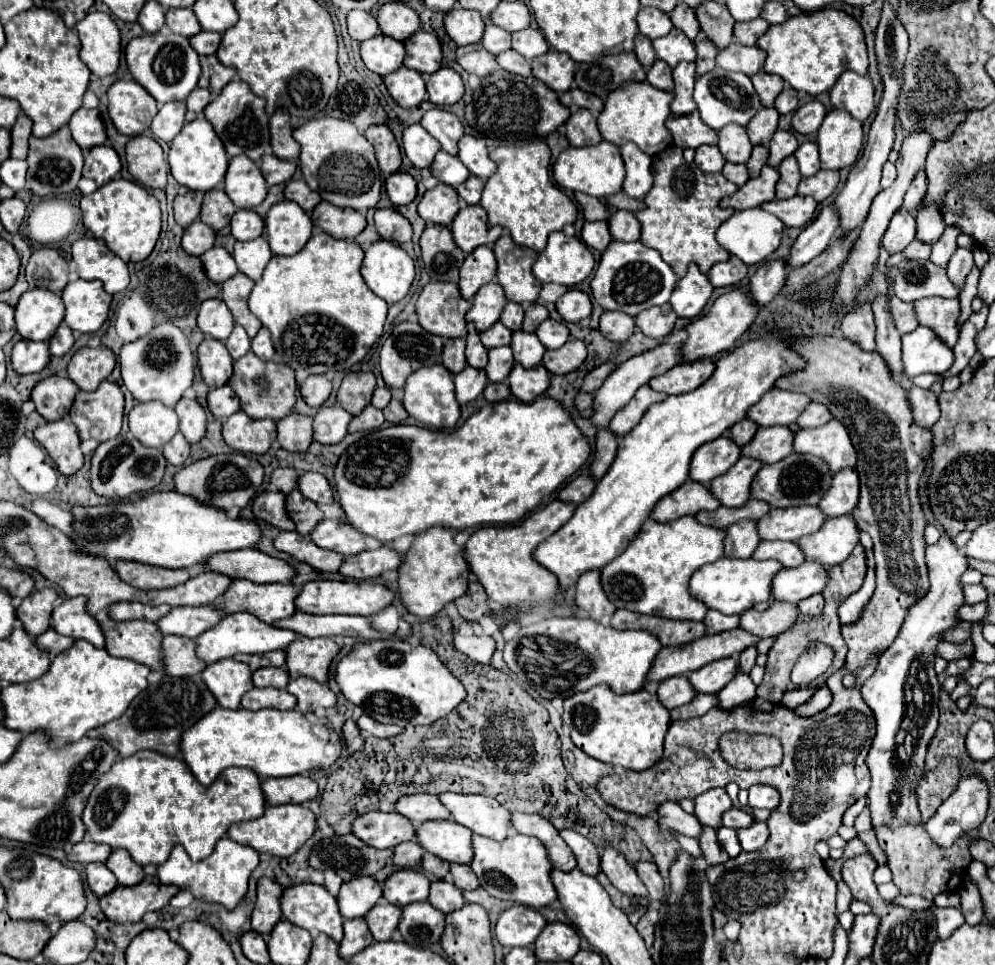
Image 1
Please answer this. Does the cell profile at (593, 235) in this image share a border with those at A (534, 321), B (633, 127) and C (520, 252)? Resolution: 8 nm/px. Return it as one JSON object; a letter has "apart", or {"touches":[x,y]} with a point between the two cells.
{"A":"apart","B":"apart","C":"apart"}

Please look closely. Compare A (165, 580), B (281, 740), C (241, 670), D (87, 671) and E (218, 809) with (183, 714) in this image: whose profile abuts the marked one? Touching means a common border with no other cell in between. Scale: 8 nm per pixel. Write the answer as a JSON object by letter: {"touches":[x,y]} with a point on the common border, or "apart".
{"A":"apart","B":{"touches":[191,726]},"C":{"touches":[209,690]},"D":{"touches":[121,714]},"E":{"touches":[150,750]}}

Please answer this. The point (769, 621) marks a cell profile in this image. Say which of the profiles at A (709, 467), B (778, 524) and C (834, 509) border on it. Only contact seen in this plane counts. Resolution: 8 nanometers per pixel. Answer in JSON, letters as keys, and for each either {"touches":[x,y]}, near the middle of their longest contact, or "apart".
{"A":"apart","B":"apart","C":"apart"}

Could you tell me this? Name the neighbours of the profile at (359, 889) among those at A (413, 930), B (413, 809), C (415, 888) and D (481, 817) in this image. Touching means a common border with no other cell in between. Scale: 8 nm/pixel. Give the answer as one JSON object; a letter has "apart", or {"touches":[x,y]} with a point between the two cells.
{"A":"apart","B":"apart","C":{"touches":[381,892]},"D":"apart"}

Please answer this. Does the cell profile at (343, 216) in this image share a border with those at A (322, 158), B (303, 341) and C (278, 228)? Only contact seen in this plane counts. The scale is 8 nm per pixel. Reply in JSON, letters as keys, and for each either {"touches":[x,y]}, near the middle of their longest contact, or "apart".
{"A":{"touches":[343,207]},"B":{"touches":[333,236]},"C":{"touches":[312,222]}}

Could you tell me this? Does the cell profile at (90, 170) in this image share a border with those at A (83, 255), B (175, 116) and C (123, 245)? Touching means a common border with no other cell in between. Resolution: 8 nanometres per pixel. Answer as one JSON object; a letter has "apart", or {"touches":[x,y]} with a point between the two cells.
{"A":"apart","B":"apart","C":{"touches":[108,182]}}

